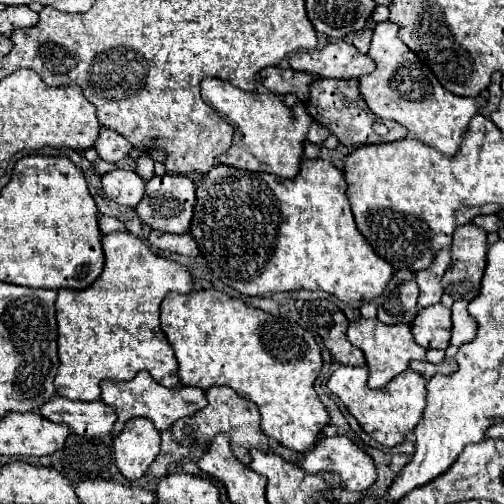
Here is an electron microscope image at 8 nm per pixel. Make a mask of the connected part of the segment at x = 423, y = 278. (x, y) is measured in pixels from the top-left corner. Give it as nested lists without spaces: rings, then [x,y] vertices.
[[[444,250],[436,254],[436,260],[432,260],[432,264],[426,270],[416,272],[416,282],[420,286],[420,298],[418,298],[420,308],[440,302],[442,298],[440,280],[448,270],[448,264],[450,264],[450,250]]]

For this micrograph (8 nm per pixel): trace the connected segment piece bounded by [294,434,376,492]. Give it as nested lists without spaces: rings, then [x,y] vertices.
[[[336,434],[336,436],[320,436],[316,440],[314,448],[308,450],[304,456],[300,456],[294,464],[298,464],[300,468],[304,468],[310,474],[338,472],[340,474],[340,486],[344,490],[350,490],[350,492],[368,490],[376,480],[376,468],[374,468],[372,458],[364,450],[360,450],[356,444],[352,444],[346,436],[340,436],[340,434]]]

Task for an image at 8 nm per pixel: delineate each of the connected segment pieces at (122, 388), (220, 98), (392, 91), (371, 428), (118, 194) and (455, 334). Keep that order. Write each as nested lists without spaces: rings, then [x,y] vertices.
[[[144,370],[138,372],[136,378],[130,380],[130,382],[108,382],[108,380],[104,380],[100,386],[102,386],[102,402],[106,402],[108,406],[116,408],[116,414],[118,414],[118,418],[114,422],[114,430],[112,430],[114,436],[124,428],[124,424],[130,418],[136,418],[136,416],[150,418],[154,422],[156,430],[164,432],[178,418],[192,416],[196,410],[206,406],[206,392],[204,390],[192,388],[192,386],[166,388],[166,386],[158,384],[156,380],[152,380],[152,376],[148,372],[144,372]]]
[[[204,78],[200,88],[204,102],[240,132],[242,146],[230,146],[224,154],[220,154],[220,164],[230,164],[250,172],[270,172],[280,178],[292,178],[298,174],[302,144],[306,140],[308,126],[312,124],[312,118],[302,102],[298,102],[294,108],[288,108],[278,94],[244,92],[220,78]]]
[[[392,22],[376,24],[368,56],[374,60],[376,70],[368,76],[362,76],[358,84],[368,108],[382,120],[396,120],[402,124],[412,138],[436,148],[446,156],[452,156],[460,146],[460,138],[468,128],[470,118],[480,110],[482,98],[462,98],[442,88],[432,70],[422,64],[398,38],[396,24]]]
[[[340,366],[328,380],[328,388],[334,396],[338,396],[348,412],[358,420],[362,430],[370,434],[374,440],[378,440],[382,446],[392,448],[398,446],[406,440],[406,436],[416,428],[420,422],[422,410],[426,406],[426,380],[412,372],[406,370],[398,374],[394,380],[390,380],[384,388],[368,388],[366,384],[366,366],[362,368],[352,368],[352,366]]]
[[[116,168],[102,176],[104,194],[122,206],[136,206],[144,196],[144,180],[134,170]]]
[[[458,300],[452,306],[452,340],[450,340],[450,344],[454,344],[454,346],[462,346],[462,344],[474,340],[474,336],[476,336],[476,322],[470,318],[466,308],[468,308],[466,300]]]

